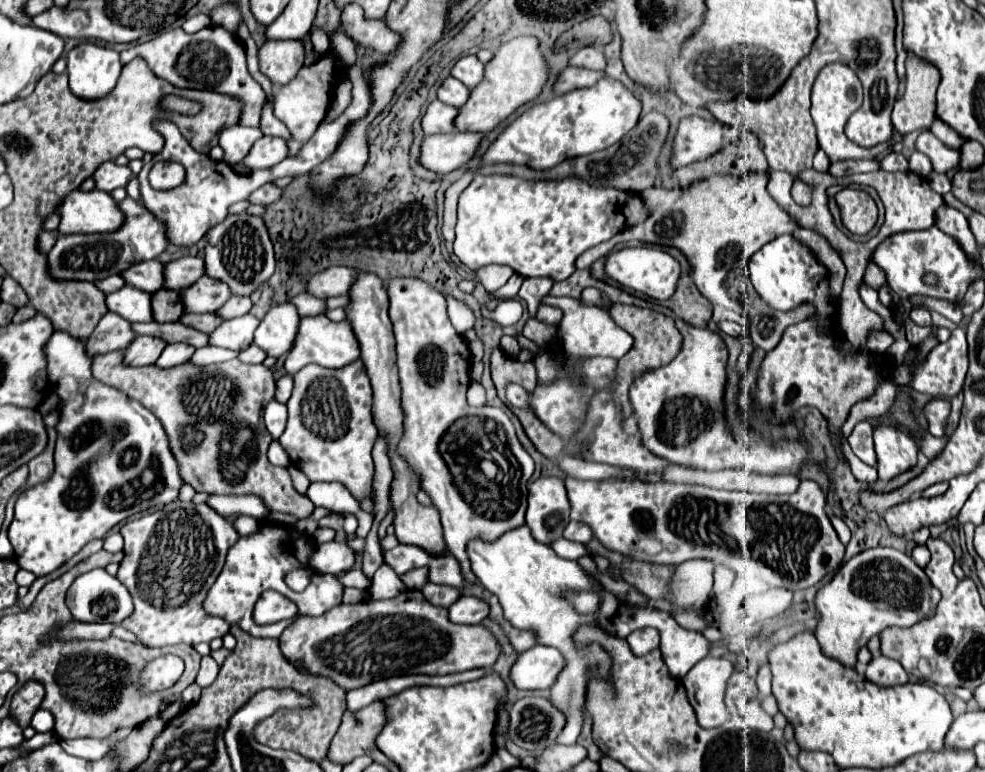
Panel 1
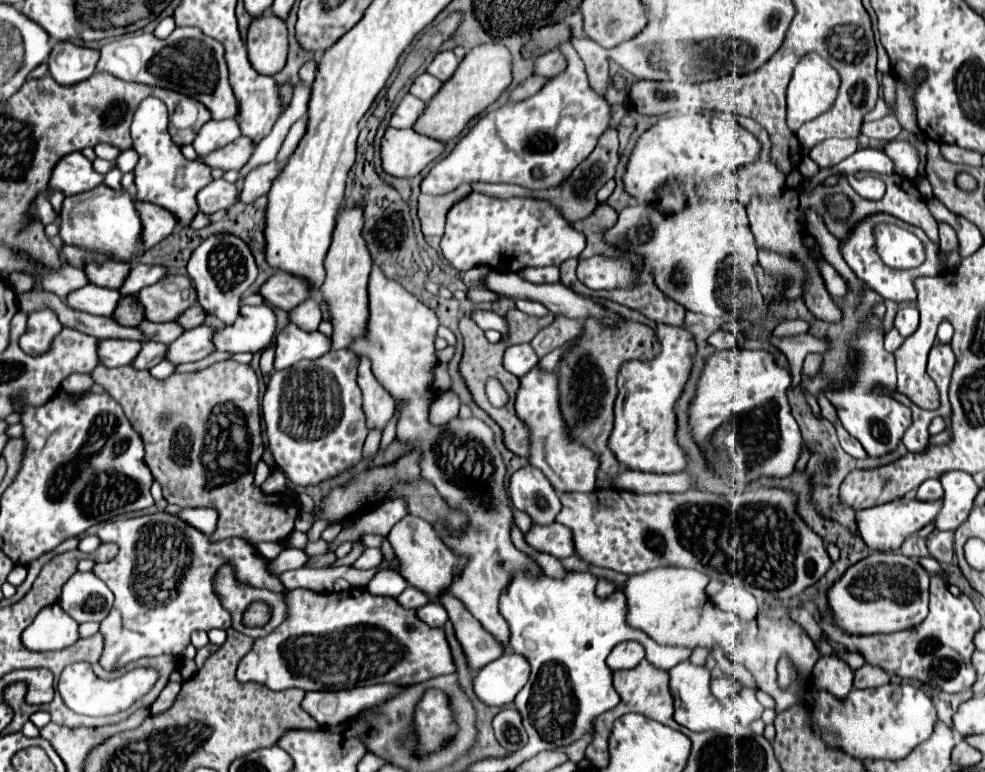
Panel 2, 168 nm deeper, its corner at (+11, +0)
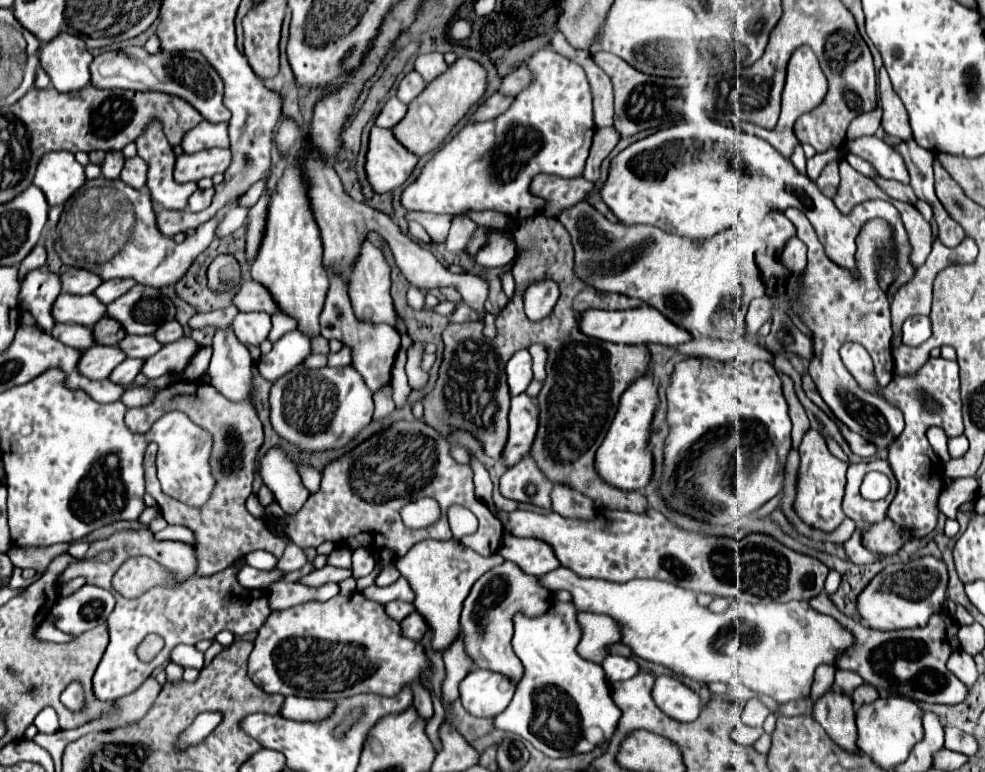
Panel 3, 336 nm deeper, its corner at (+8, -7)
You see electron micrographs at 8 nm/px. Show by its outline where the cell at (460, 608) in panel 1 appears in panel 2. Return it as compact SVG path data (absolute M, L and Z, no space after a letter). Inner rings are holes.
M428 602L426 606L422 606L418 610L418 618L422 622L426 622L428 626L444 626L448 622L448 612L446 608L442 608L440 602Z

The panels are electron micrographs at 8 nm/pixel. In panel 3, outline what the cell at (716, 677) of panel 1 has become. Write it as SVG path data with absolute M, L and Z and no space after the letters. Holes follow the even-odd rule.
M661 675L655 679L653 701L657 701L657 707L665 715L679 723L691 723L699 717L699 695L675 677Z

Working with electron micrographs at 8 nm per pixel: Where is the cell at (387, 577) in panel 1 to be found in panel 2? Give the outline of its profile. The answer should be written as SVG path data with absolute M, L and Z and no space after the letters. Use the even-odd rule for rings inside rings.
M378 572L372 582L366 586L372 594L382 594L382 596L400 596L408 582L396 574L396 572Z

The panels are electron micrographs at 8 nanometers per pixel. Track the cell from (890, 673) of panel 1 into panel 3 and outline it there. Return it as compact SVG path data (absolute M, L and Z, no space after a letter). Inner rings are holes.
M863 683L861 687L857 687L857 689L853 691L853 705L855 705L855 707L861 707L863 703L869 703L869 701L875 701L877 697L879 697L877 689L873 689L871 685Z

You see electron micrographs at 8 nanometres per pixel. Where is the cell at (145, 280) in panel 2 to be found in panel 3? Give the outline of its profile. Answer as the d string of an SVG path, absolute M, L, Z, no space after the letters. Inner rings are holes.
M111 279L111 281L103 281L101 287L97 287L97 291L93 291L93 295L97 299L101 299L101 303L111 303L113 299L121 297L125 291L129 291L135 285L135 281L131 279Z

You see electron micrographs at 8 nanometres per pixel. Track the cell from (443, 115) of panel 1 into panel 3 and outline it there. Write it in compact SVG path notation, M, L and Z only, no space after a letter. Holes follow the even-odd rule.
M389 97L383 105L383 109L379 111L379 115L375 117L375 125L391 129L393 123L399 123L403 113L407 113L407 105L401 103L397 97Z

